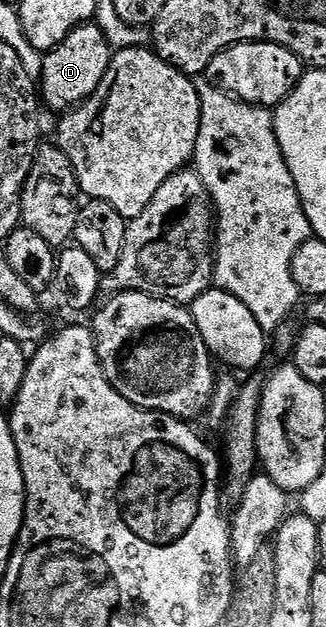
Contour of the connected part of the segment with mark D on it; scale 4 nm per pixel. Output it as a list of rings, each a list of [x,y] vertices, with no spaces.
[[[94,22],[81,24],[79,28],[72,30],[72,34],[68,34],[68,38],[64,38],[64,42],[60,42],[50,52],[43,55],[40,100],[45,107],[47,104],[52,111],[58,112],[57,114],[65,114],[77,108],[79,104],[83,104],[90,99],[96,86],[100,86],[100,82],[104,82],[104,74],[108,70],[112,55],[112,40],[109,35],[106,37],[96,25],[97,23]]]

